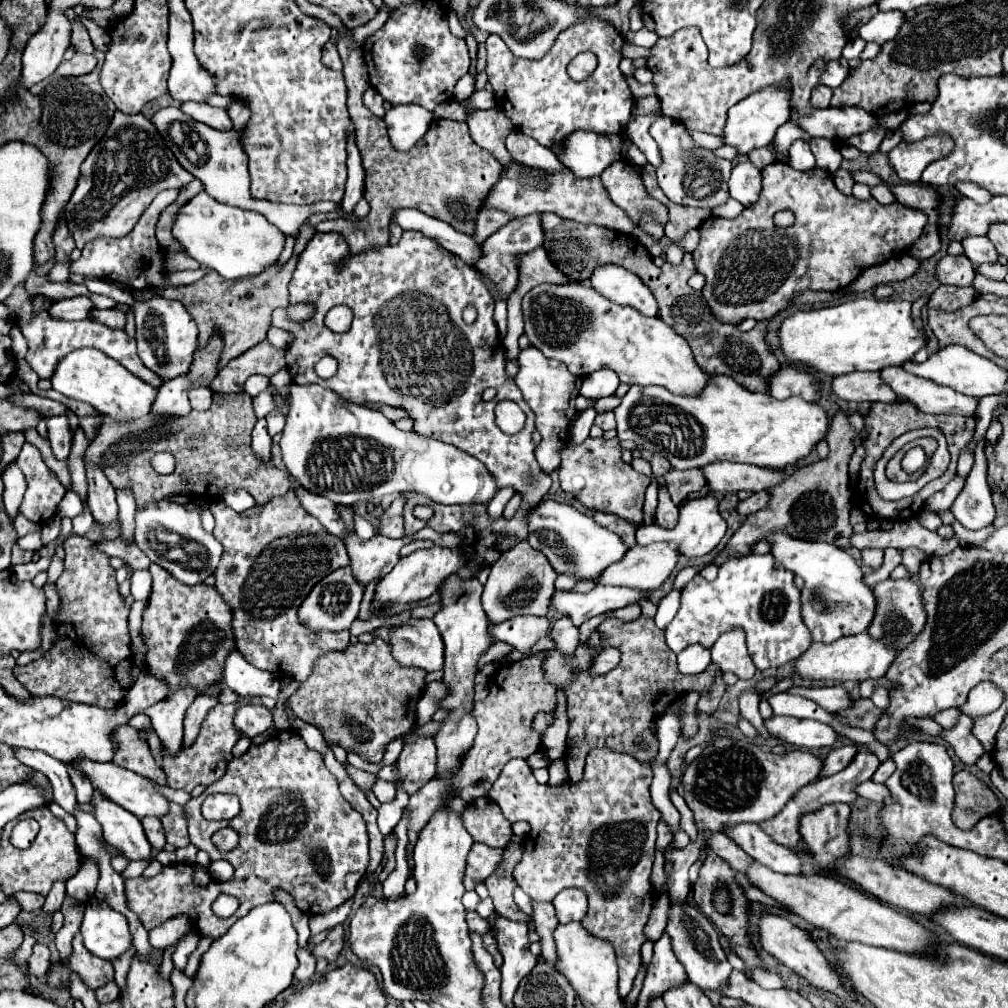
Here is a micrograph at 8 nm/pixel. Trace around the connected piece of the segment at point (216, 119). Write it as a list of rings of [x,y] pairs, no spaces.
[[[187,101],[181,105],[181,111],[187,113],[189,117],[193,117],[195,121],[201,121],[213,129],[219,129],[219,131],[231,131],[233,129],[233,123],[231,123],[225,109],[217,109],[217,107],[211,107],[207,103]]]

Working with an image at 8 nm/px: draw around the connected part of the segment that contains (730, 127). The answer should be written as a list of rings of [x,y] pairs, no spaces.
[[[783,79],[781,83],[775,83],[771,87],[765,87],[753,95],[749,95],[747,99],[739,101],[737,105],[731,107],[729,111],[729,119],[725,125],[725,143],[733,145],[739,149],[739,155],[747,155],[753,149],[759,147],[767,147],[773,137],[775,131],[787,123],[791,117],[791,83],[787,79]]]

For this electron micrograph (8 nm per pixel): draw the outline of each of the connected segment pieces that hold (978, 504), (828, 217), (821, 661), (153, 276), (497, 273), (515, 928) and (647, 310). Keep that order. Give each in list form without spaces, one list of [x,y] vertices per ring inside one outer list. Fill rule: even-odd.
[[[979,439],[975,445],[975,463],[967,477],[967,483],[959,497],[951,505],[955,519],[967,529],[981,529],[993,525],[995,507],[991,501],[991,489],[987,485],[987,457],[985,457],[985,439]]]
[[[771,163],[767,165],[763,171],[761,171],[761,177],[763,177],[763,189],[761,189],[761,195],[757,199],[755,205],[749,205],[745,207],[737,217],[733,219],[725,219],[725,217],[715,217],[711,215],[709,219],[705,219],[701,225],[699,225],[699,233],[701,233],[701,239],[699,239],[699,245],[697,249],[693,251],[693,259],[695,259],[695,269],[697,273],[701,273],[705,277],[705,287],[703,287],[703,297],[707,301],[707,305],[711,307],[711,313],[721,321],[721,323],[727,323],[727,325],[737,325],[741,323],[743,319],[749,319],[753,317],[755,321],[763,321],[763,319],[771,319],[777,311],[781,311],[787,303],[789,303],[789,297],[795,295],[797,291],[839,291],[839,289],[845,289],[849,283],[853,283],[865,269],[873,267],[873,265],[879,265],[879,263],[885,263],[887,259],[891,257],[897,257],[901,255],[915,239],[919,239],[923,227],[925,227],[925,215],[921,211],[915,211],[915,209],[907,209],[903,207],[901,203],[891,203],[891,205],[881,205],[877,203],[873,197],[865,199],[865,201],[859,201],[855,197],[845,197],[833,183],[831,179],[831,173],[823,171],[823,169],[811,169],[811,171],[795,171],[791,169],[787,163]],[[777,211],[793,211],[795,213],[795,223],[787,229],[781,229],[773,223],[773,215]]]
[[[869,633],[849,635],[835,643],[811,643],[811,647],[795,661],[795,673],[809,681],[865,681],[885,677],[891,663],[897,659],[897,647],[873,639]]]
[[[171,189],[171,191],[161,191],[153,203],[147,207],[147,211],[143,213],[143,217],[139,219],[139,223],[135,225],[135,229],[125,235],[125,237],[99,237],[89,241],[83,251],[81,257],[75,261],[75,273],[87,275],[87,277],[99,277],[105,281],[117,281],[121,285],[125,285],[127,289],[155,289],[155,287],[163,287],[165,285],[165,265],[163,265],[163,257],[155,257],[157,251],[161,251],[157,237],[155,237],[155,225],[159,219],[159,213],[169,207],[171,203],[175,203],[175,199],[179,197],[181,189]]]
[[[529,215],[523,219],[513,219],[505,227],[501,227],[495,235],[491,235],[481,247],[483,247],[483,259],[479,261],[477,269],[489,277],[495,285],[495,291],[499,293],[499,299],[509,299],[509,295],[517,289],[517,261],[523,253],[537,249],[543,243],[543,231],[539,215]]]
[[[497,915],[489,917],[491,927],[495,929],[495,939],[499,943],[499,951],[503,953],[503,967],[501,967],[501,1001],[513,1007],[513,993],[519,981],[535,967],[537,957],[529,951],[529,925],[515,923],[507,919],[499,919]]]
[[[603,265],[593,271],[593,277],[589,283],[607,299],[611,299],[617,305],[627,305],[637,309],[639,313],[647,317],[659,315],[659,305],[649,291],[649,287],[627,269],[615,267],[615,265]]]

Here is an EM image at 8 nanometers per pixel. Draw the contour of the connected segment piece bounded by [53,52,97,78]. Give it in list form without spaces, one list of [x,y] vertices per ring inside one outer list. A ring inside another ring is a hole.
[[[77,52],[71,61],[61,63],[53,75],[57,78],[87,75],[89,71],[95,69],[95,65],[97,65],[97,59],[93,55],[83,55],[83,53]]]

